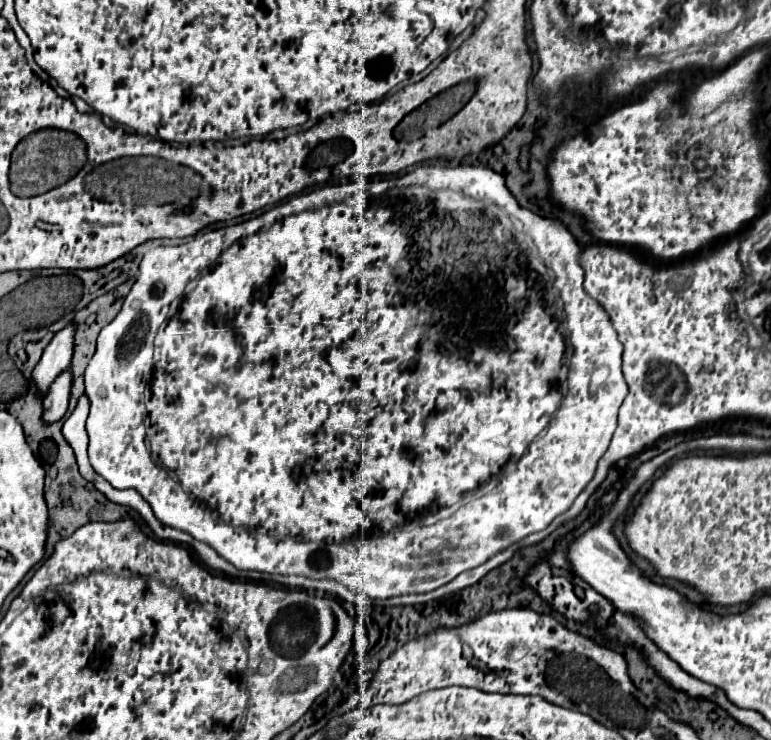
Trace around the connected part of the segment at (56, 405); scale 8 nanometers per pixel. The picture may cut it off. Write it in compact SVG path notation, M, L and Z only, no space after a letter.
M66 369L54 383L48 393L48 397L42 403L42 421L46 425L52 425L60 421L68 409L68 399L70 399L70 387L72 387L72 375Z

